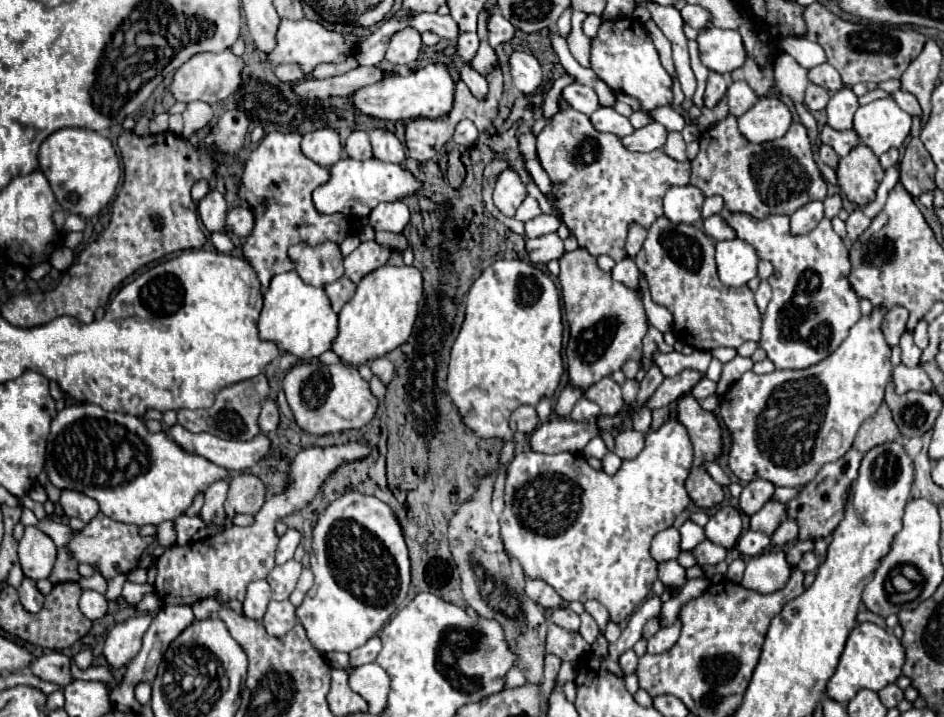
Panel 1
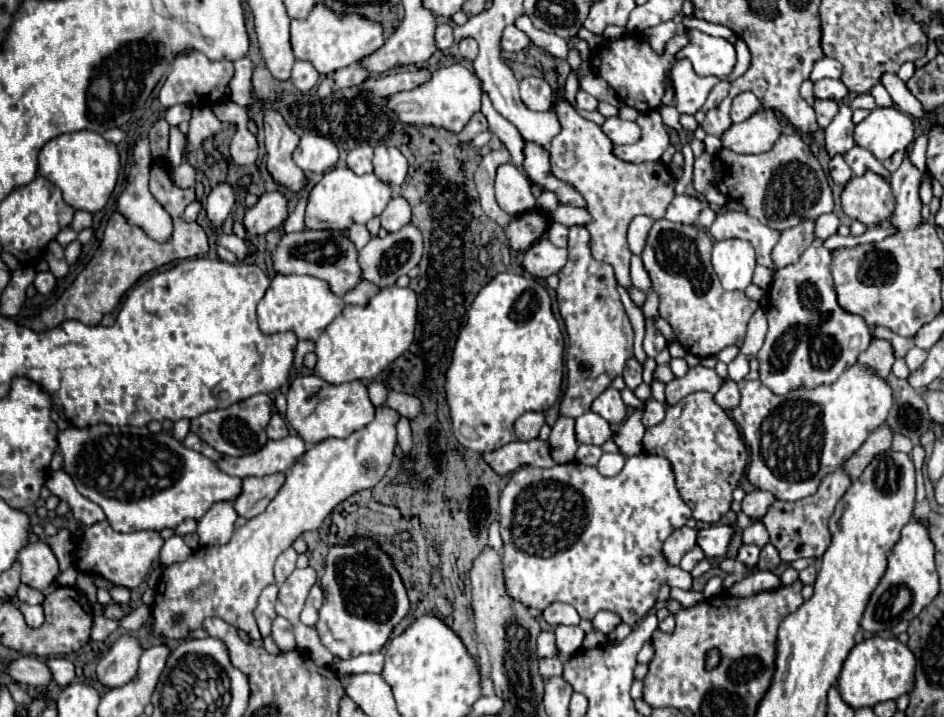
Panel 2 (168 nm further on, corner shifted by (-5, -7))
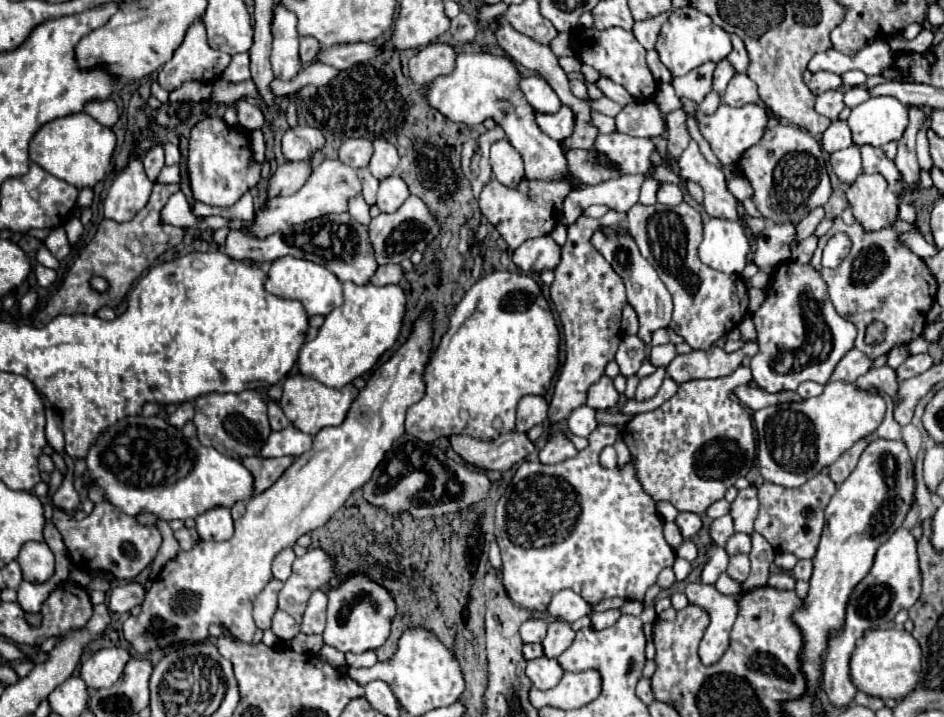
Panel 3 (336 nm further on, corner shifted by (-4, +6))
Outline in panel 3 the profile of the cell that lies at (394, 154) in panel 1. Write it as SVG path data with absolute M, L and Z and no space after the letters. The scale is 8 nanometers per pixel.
M376 139L374 141L374 155L370 159L370 173L376 177L376 179L386 179L388 175L394 173L398 165L398 153L396 153L396 147L390 145L388 141L384 139Z

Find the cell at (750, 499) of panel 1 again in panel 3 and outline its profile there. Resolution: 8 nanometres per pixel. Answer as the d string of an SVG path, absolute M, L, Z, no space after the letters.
M748 487L738 491L738 497L730 503L730 515L734 519L734 531L736 533L746 533L752 535L754 519L758 515L758 489Z

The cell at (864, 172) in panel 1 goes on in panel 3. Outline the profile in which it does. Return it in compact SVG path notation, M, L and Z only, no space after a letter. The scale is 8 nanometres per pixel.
M862 173L846 191L856 221L866 231L890 227L898 219L898 197L888 189L882 175Z

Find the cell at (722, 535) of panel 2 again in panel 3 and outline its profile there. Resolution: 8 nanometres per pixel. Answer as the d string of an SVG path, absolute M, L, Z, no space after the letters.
M686 511L686 513L678 513L678 517L674 519L674 523L678 525L678 529L680 529L680 533L682 533L682 539L690 539L690 537L694 537L694 535L700 531L700 527L702 527L700 515L690 513L690 511Z

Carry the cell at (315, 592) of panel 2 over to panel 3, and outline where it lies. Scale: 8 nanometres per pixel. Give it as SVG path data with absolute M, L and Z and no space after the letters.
M314 591L310 597L310 603L306 607L304 619L302 619L302 633L312 635L312 633L322 633L326 625L326 595L322 591Z

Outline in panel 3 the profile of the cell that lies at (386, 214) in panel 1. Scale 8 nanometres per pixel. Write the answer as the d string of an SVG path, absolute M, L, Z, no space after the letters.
M390 175L390 177L386 177L386 179L380 181L376 205L384 213L394 213L408 197L410 197L410 193L408 193L408 187L402 181L402 177Z

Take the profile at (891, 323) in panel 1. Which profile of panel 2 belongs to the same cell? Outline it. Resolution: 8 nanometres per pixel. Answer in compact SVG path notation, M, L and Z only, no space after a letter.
M873 338L869 348L859 354L857 358L861 364L867 364L875 370L877 376L883 376L887 378L889 372L891 372L891 366L895 362L895 352L893 352L893 346L889 340L881 340L881 338Z

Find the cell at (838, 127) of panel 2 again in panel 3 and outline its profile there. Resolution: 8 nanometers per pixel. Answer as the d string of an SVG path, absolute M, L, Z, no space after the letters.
M832 121L832 125L824 131L824 139L822 139L822 149L828 151L828 153L834 153L834 151L840 151L840 149L846 149L852 145L852 133L846 125L846 121Z

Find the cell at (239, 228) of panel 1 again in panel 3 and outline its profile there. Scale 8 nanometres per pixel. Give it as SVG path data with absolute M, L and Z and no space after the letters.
M310 159L306 161L296 161L296 163L284 163L272 173L270 185L268 185L268 197L276 195L292 195L296 193L310 177L312 173L312 163Z

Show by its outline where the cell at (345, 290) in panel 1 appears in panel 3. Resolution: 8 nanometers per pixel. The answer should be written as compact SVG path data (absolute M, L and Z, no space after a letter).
M380 265L372 277L372 285L396 285L404 277L404 269L400 265Z

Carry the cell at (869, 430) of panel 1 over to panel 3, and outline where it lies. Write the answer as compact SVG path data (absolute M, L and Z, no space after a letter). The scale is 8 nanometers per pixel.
M860 439L860 441L858 441L854 447L850 447L834 465L828 467L828 475L830 475L830 479L832 479L836 485L840 485L840 483L852 473L852 469L856 467L856 463L858 463L858 459L860 459L860 453L866 449L868 441L870 441L870 439Z

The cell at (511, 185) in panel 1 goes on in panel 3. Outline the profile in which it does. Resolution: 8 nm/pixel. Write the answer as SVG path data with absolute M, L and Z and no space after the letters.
M500 139L490 147L490 165L496 179L506 187L516 187L524 177L522 157L506 139Z

